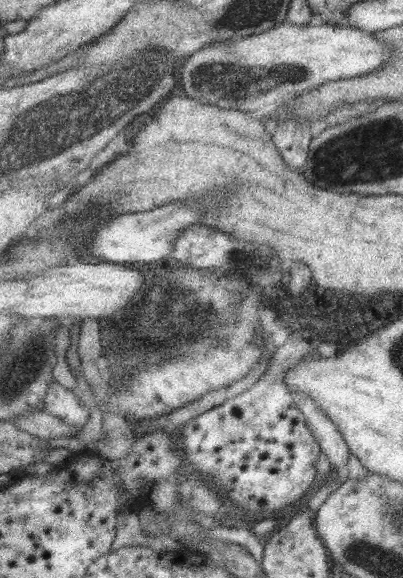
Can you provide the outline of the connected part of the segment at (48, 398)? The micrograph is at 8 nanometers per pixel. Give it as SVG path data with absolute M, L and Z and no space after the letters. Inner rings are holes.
M51 380L43 402L46 411L68 423L72 429L80 429L88 419L89 410L78 404L75 391L64 389L55 381Z

